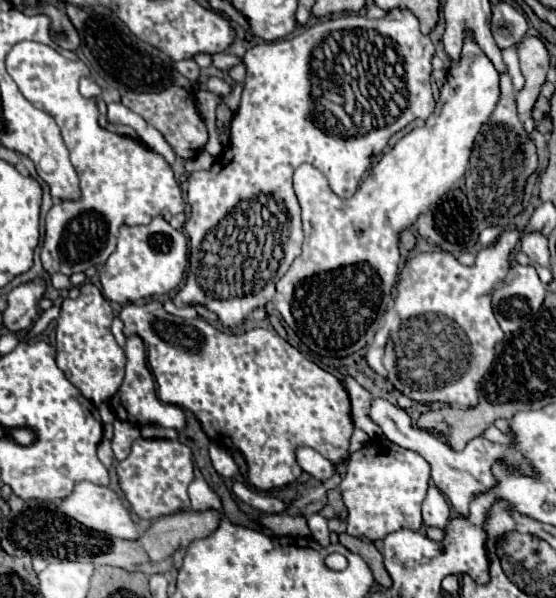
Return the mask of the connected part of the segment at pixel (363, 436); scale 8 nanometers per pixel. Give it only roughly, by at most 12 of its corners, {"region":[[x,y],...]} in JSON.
{"region":[[355,428],[350,441],[349,461],[352,453],[368,444],[370,437]]}

